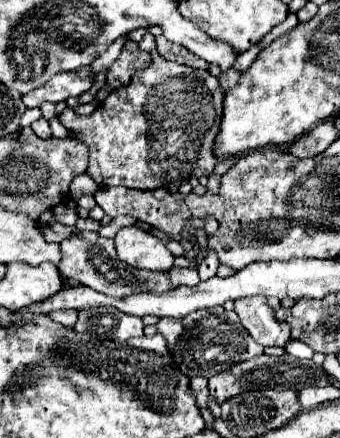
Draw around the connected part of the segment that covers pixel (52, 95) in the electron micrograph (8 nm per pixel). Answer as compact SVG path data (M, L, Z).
M82 67L82 71L70 71L64 75L54 75L44 87L36 87L36 91L30 91L22 97L24 105L28 109L40 107L44 101L66 101L68 97L78 97L86 93L94 85L94 71L92 67Z

